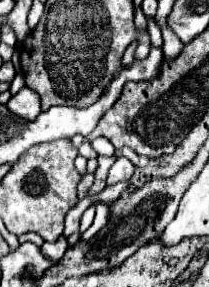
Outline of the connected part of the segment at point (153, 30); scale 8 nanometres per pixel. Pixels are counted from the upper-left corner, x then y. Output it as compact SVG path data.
M147 18L147 29L150 35L151 45L153 47L162 48L163 38L160 27L157 25L155 19Z

